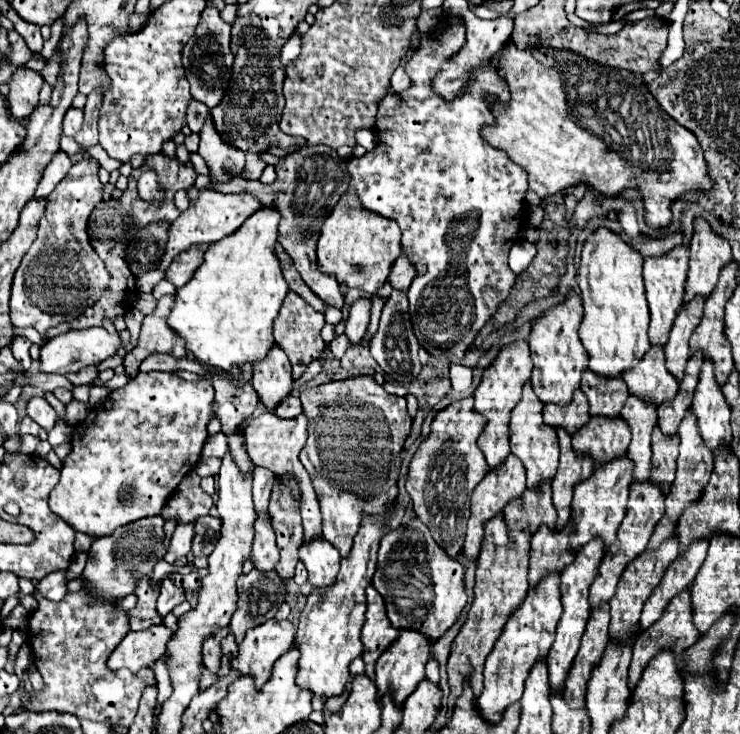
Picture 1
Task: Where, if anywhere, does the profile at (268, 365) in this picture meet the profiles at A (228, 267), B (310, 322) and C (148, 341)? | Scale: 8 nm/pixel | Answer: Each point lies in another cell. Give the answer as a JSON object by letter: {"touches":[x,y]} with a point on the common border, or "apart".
{"A":{"touches":[265,356]},"B":{"touches":[288,359]},"C":"apart"}

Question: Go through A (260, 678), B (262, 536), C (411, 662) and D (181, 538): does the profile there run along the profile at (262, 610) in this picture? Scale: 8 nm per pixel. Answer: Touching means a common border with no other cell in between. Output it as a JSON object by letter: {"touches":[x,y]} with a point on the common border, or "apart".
{"A":{"touches":[253,628]},"B":{"touches":[264,571]},"C":"apart","D":"apart"}

